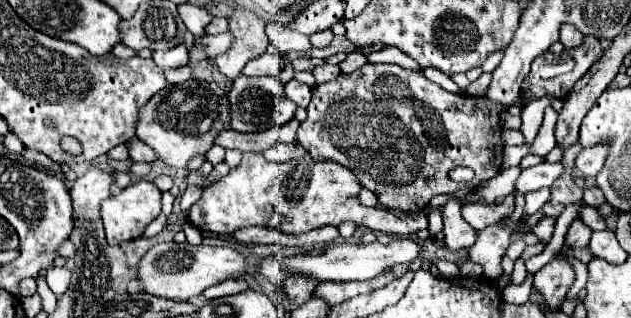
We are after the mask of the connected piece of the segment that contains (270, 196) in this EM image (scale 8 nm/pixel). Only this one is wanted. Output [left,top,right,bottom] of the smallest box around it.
[189,153,429,235]

